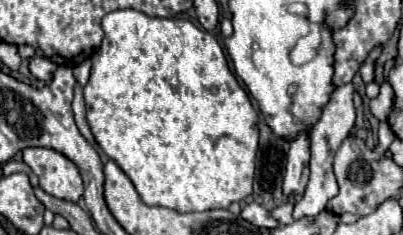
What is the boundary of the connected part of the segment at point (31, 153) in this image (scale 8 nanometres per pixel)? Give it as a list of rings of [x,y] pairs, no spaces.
[[[25,148],[23,162],[37,174],[39,186],[55,196],[69,202],[77,202],[83,194],[81,174],[75,162],[53,148]]]

